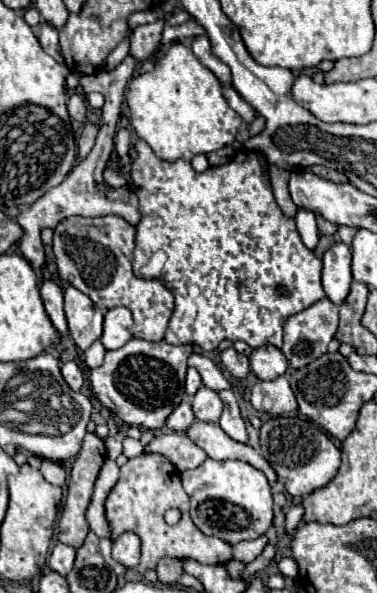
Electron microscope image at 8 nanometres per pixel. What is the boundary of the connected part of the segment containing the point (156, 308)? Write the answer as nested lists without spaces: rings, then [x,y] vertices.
[[[70,216],[54,228],[54,258],[62,280],[84,292],[98,308],[110,310],[124,306],[134,316],[134,336],[160,342],[174,312],[174,296],[160,280],[142,280],[132,274],[132,252],[136,228],[120,216]]]

